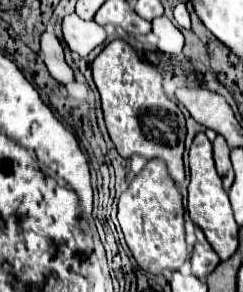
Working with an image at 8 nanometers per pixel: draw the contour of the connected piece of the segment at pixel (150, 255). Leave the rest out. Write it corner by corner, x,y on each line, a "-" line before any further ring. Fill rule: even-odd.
161,159
147,161
143,171
129,183
129,189
119,197
117,219
121,223
127,247
141,269
159,275
163,269
177,271
185,263
187,245
182,196

